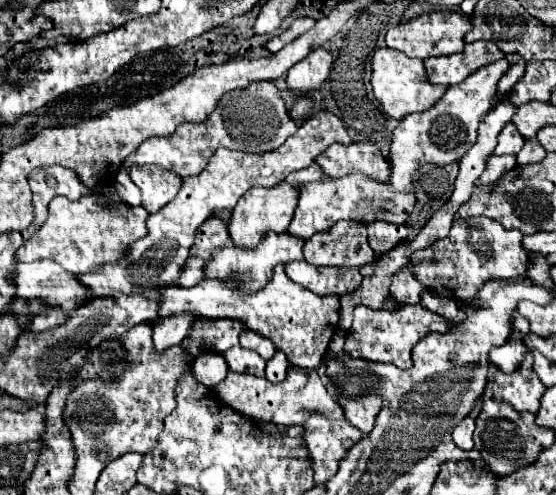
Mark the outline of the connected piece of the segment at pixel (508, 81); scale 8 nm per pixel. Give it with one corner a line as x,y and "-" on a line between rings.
524,61
512,63
510,71
498,83
498,95
496,95
496,99
500,99
500,95
504,95
504,91
510,91
522,79
522,75
524,75

